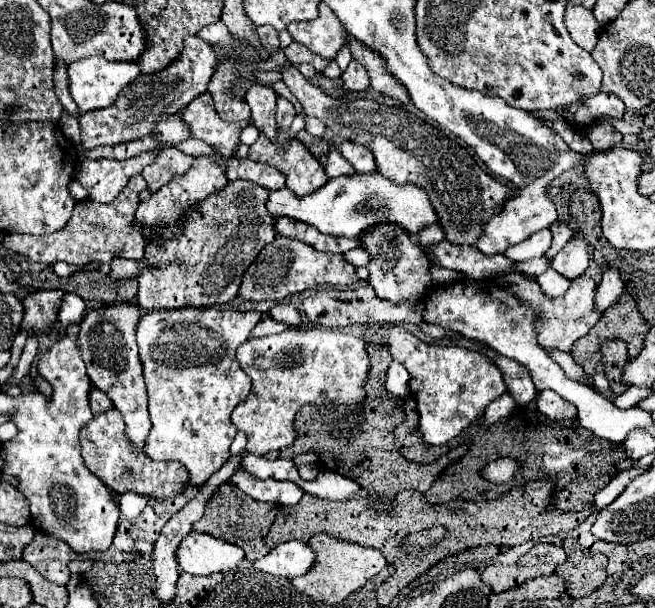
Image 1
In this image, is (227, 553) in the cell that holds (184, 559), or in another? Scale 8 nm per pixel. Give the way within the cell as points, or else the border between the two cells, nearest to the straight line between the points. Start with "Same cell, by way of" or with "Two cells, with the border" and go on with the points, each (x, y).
Same cell, by way of (206, 556)

